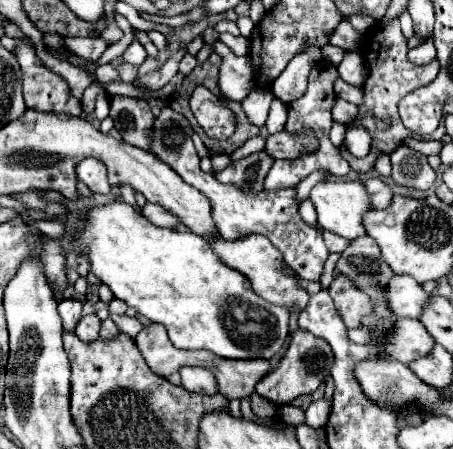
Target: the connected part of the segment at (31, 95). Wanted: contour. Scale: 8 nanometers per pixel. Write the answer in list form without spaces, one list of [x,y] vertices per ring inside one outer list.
[[[18,42],[16,58],[22,66],[22,78],[24,78],[24,100],[28,108],[34,108],[38,112],[54,112],[54,114],[66,114],[66,116],[80,116],[82,108],[80,102],[72,96],[68,82],[50,72],[38,58],[32,46]]]

